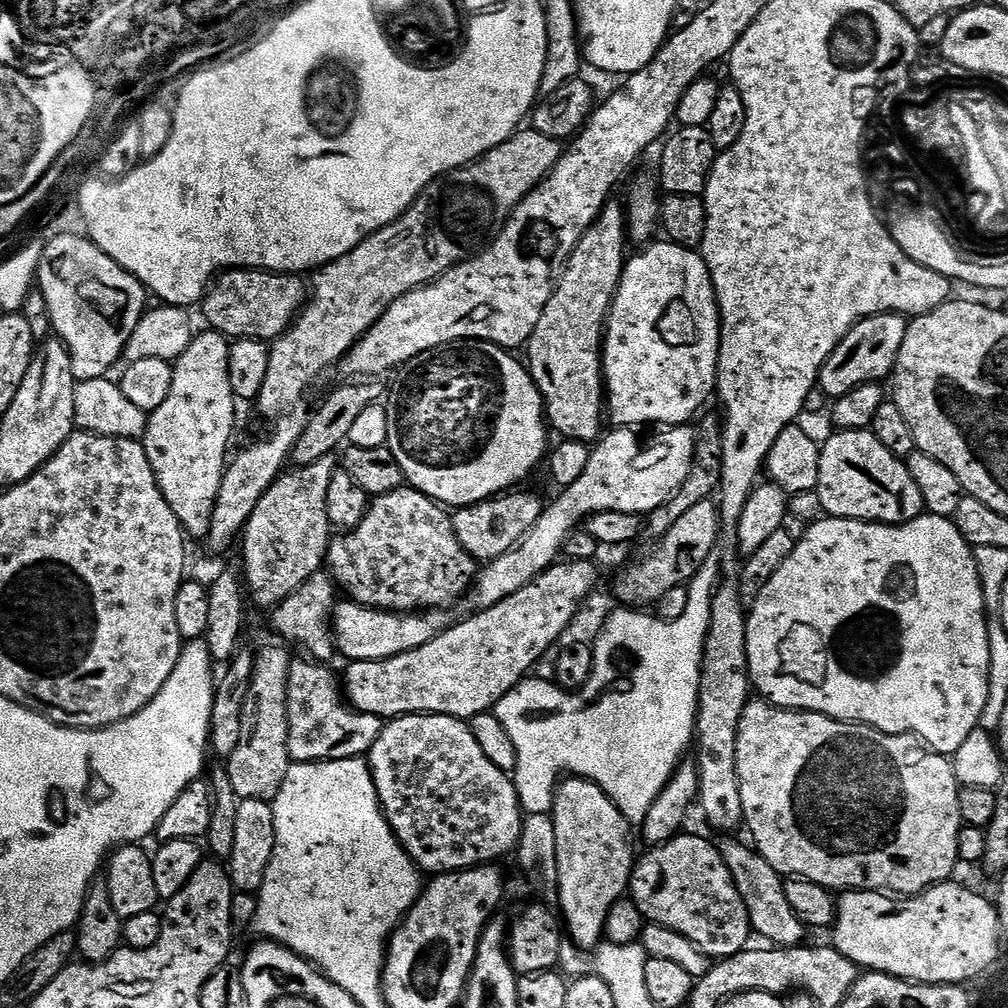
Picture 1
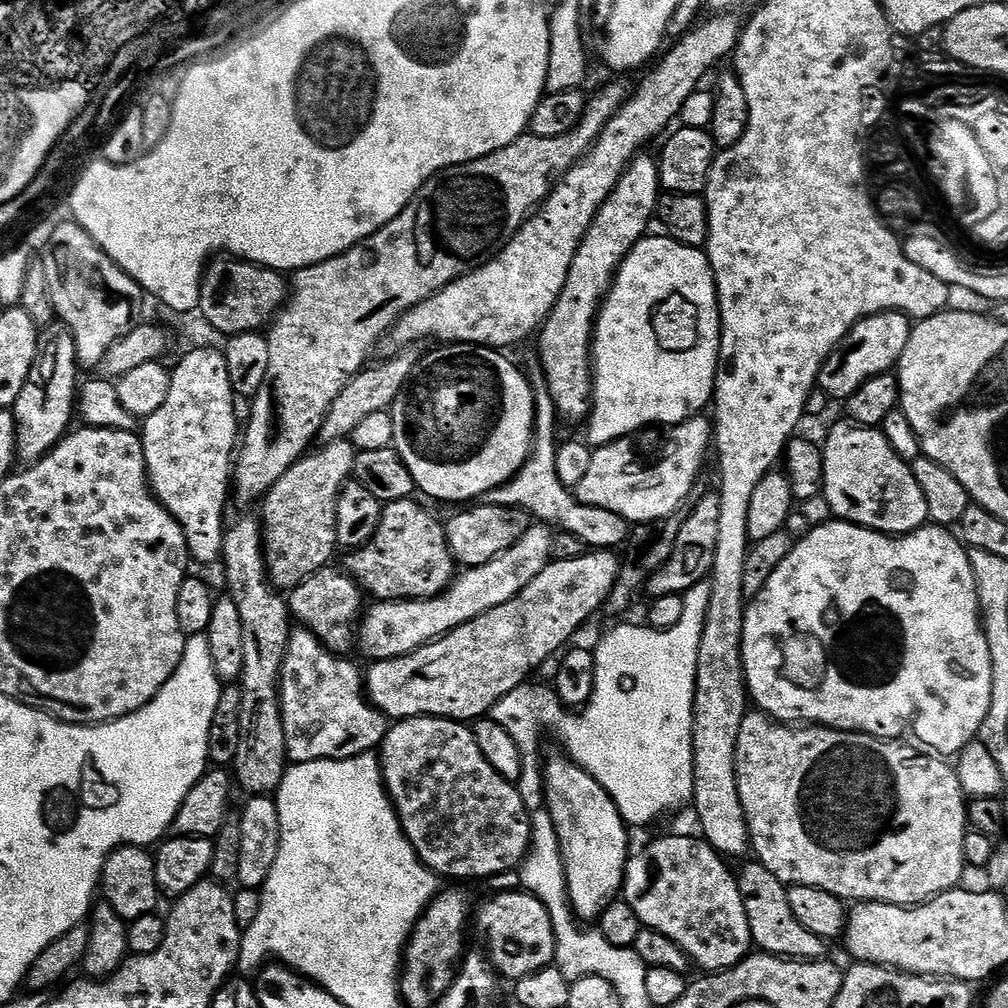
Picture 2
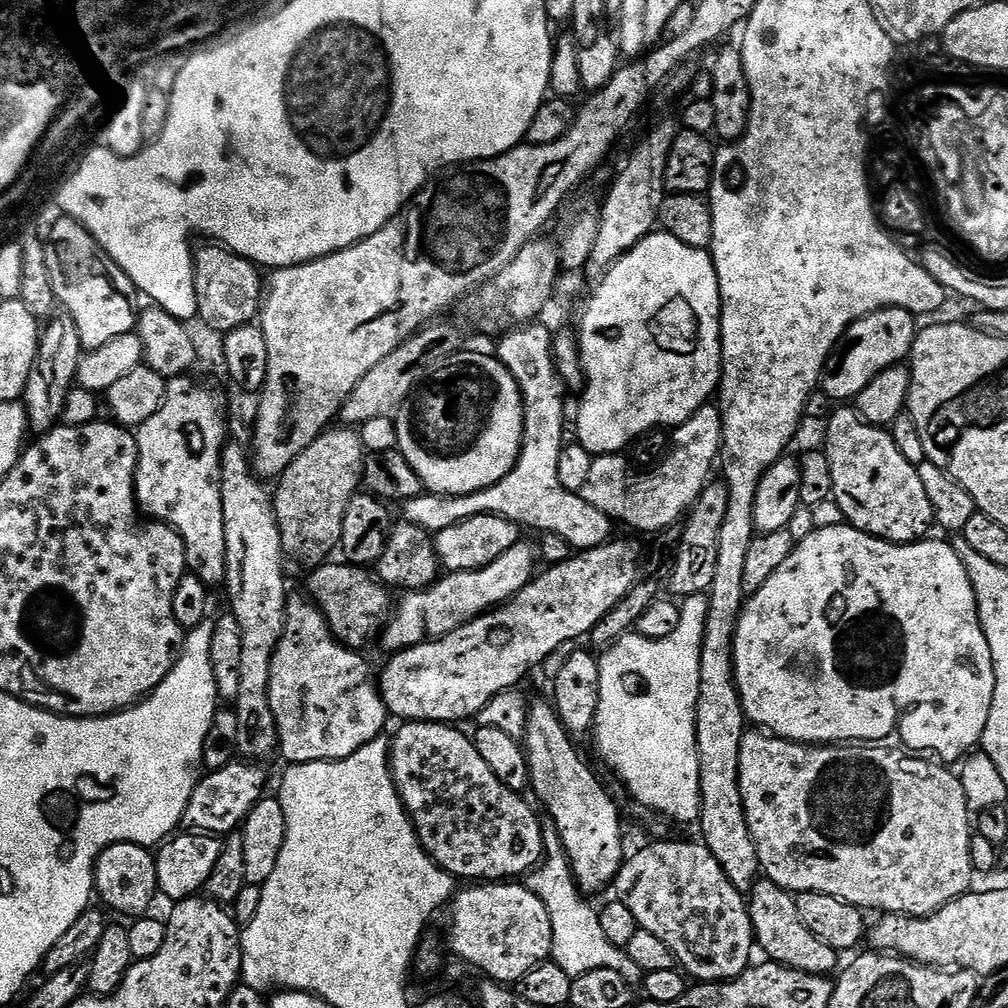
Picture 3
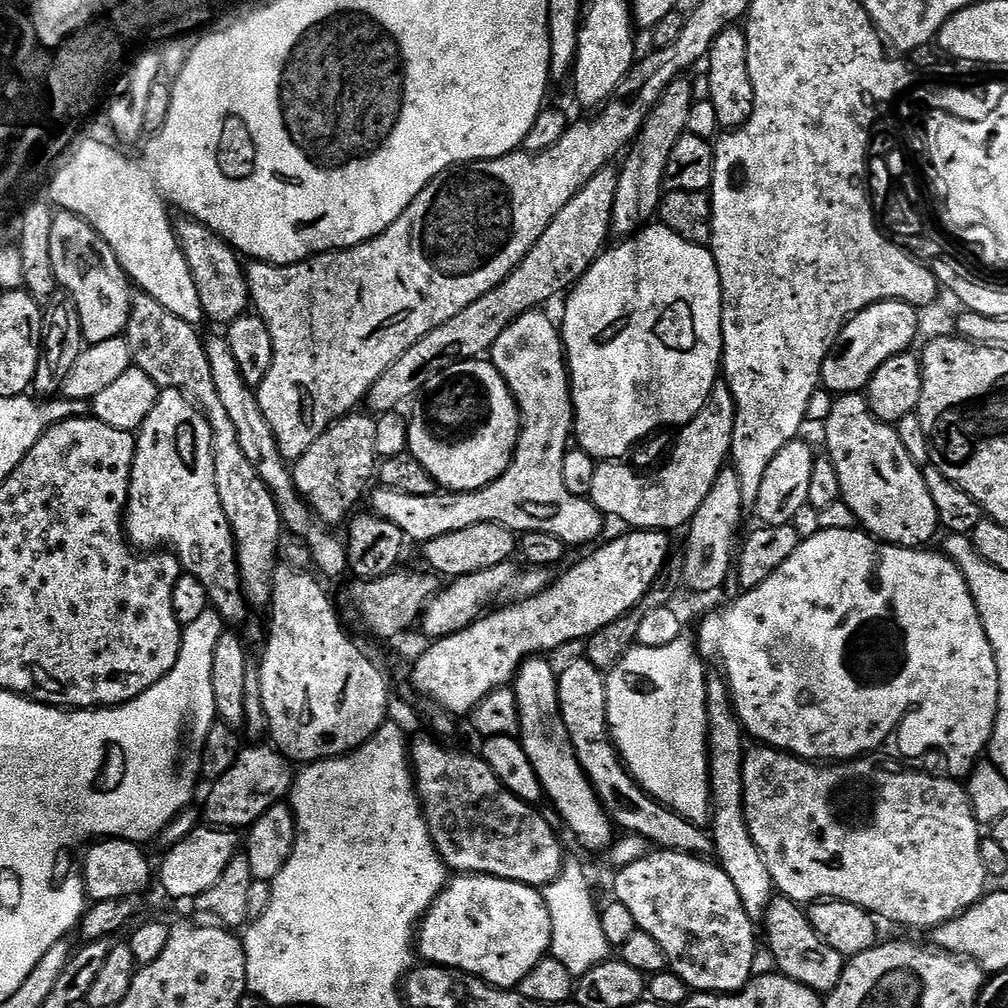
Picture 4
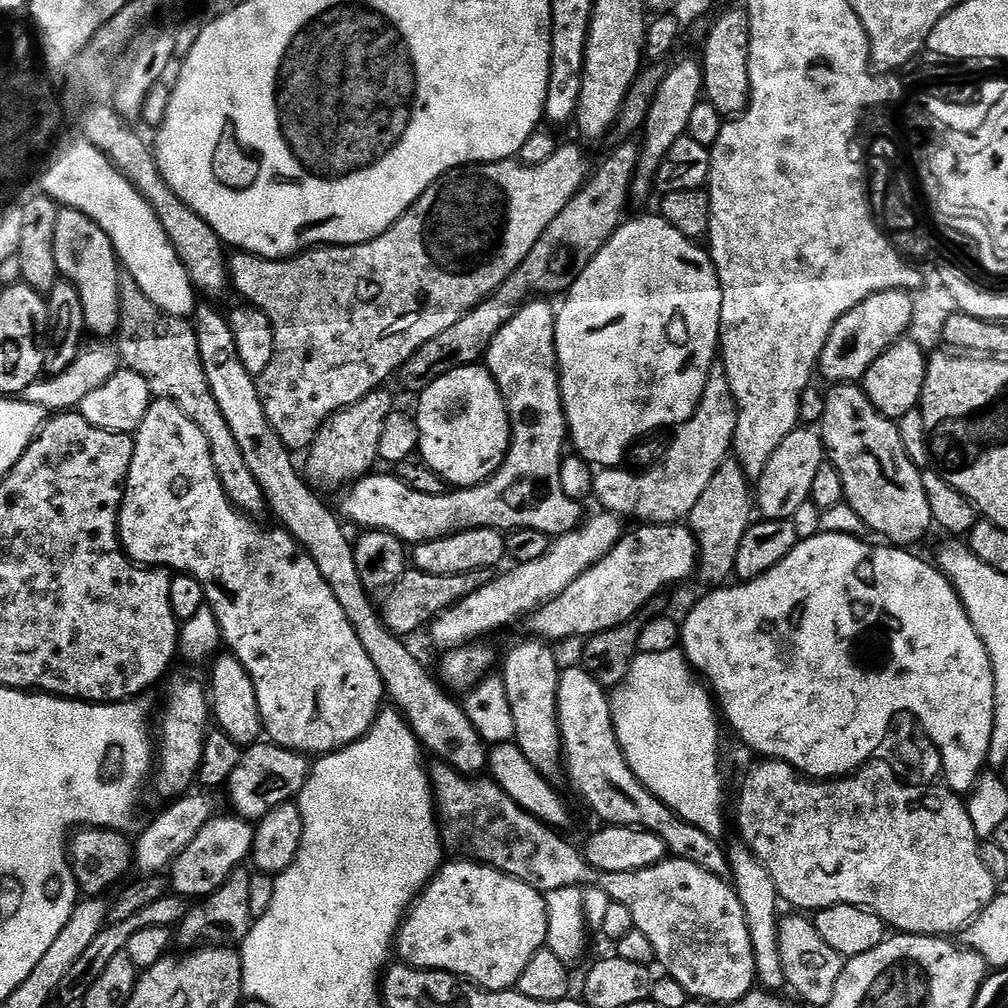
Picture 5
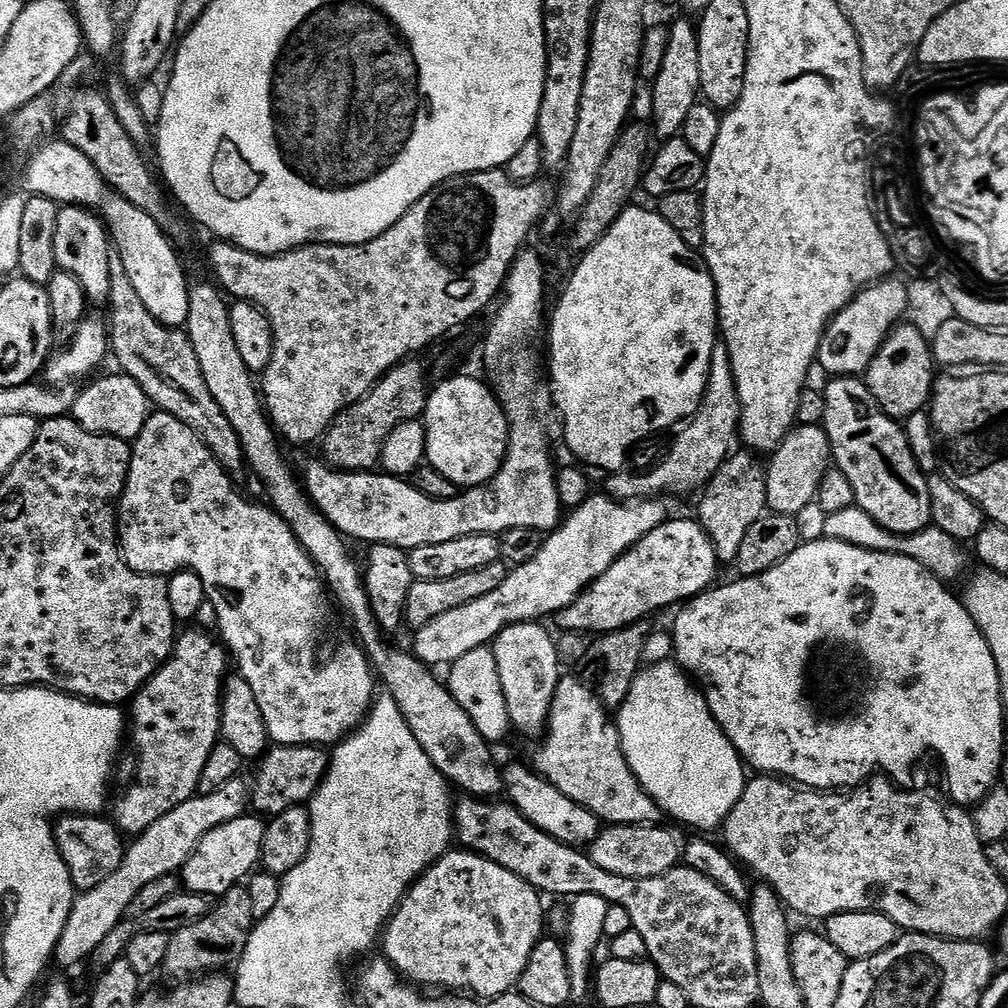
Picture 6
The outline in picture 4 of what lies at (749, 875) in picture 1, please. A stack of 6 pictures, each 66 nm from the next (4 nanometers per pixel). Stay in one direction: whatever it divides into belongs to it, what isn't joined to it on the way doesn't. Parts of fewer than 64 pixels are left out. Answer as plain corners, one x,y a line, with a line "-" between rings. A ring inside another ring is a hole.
777,895
770,902
762,921
762,936
768,939
768,948
776,959
775,967
784,976
794,978
794,982
802,982
802,986
810,986
821,994
833,992
838,986
844,972
845,957
818,938
805,909
796,901

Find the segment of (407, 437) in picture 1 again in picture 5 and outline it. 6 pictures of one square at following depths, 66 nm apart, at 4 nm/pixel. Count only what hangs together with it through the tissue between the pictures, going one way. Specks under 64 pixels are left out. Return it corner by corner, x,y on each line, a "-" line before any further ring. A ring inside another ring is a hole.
471,364
450,370
419,393
420,405
414,409
420,435
419,459
444,480
445,485
456,488
472,488
483,480
489,480
502,466
512,444
512,417
506,410
506,402
494,382
492,373
480,364

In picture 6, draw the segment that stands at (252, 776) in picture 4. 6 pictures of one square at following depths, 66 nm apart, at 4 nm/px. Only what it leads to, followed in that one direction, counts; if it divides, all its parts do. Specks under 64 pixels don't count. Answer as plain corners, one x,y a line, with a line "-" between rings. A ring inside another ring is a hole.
286,744
269,747
259,761
260,769
256,772
256,781
251,781
250,784
251,807
261,817
271,818
282,814
282,810
307,805
318,790
324,775
328,773
329,759
329,753
315,744

